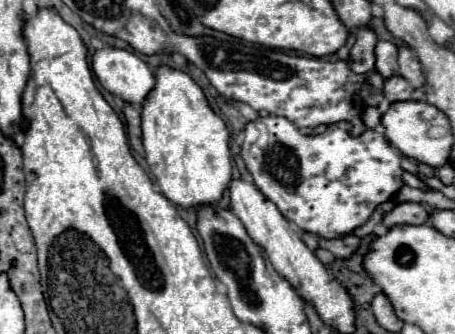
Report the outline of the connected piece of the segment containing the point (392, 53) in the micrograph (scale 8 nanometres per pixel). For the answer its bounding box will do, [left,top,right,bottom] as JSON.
[376,40,398,78]

